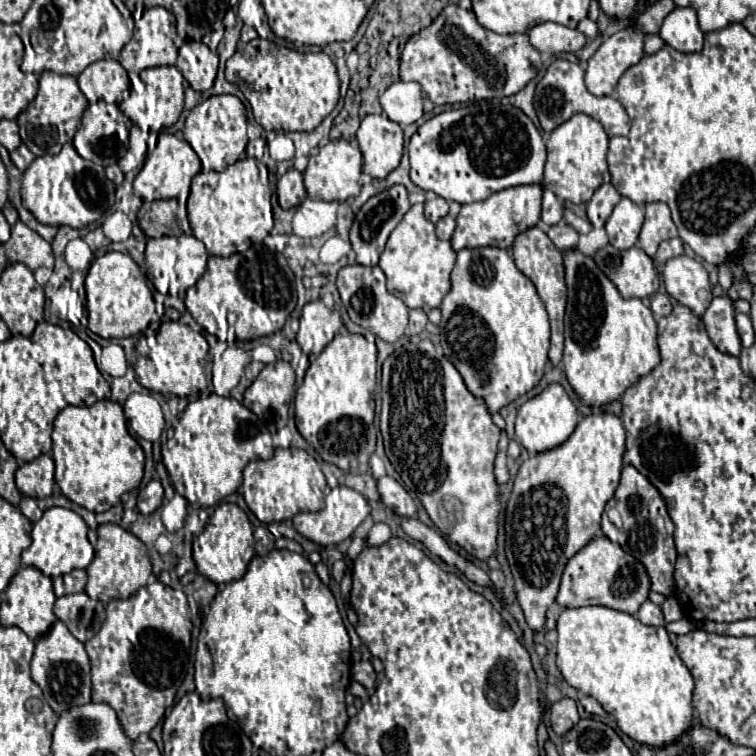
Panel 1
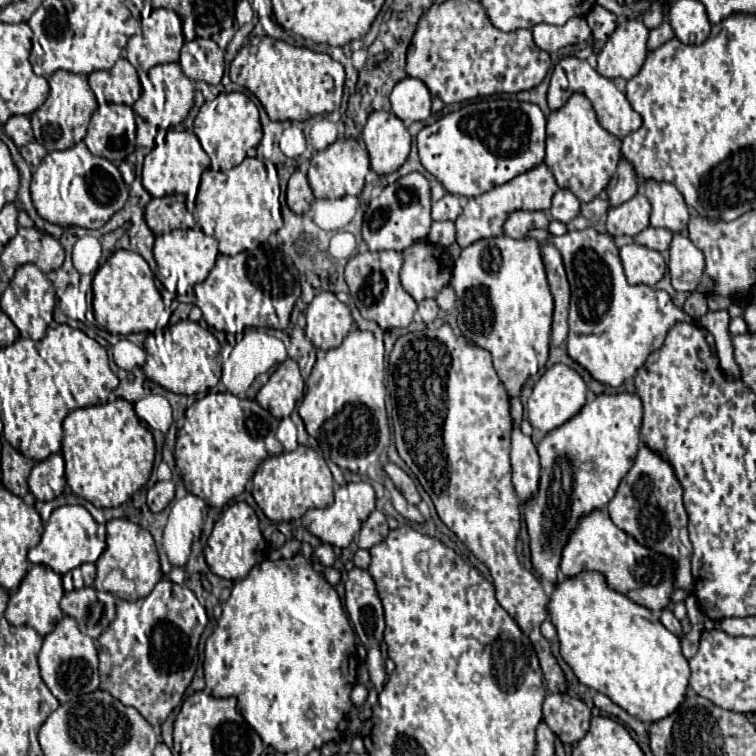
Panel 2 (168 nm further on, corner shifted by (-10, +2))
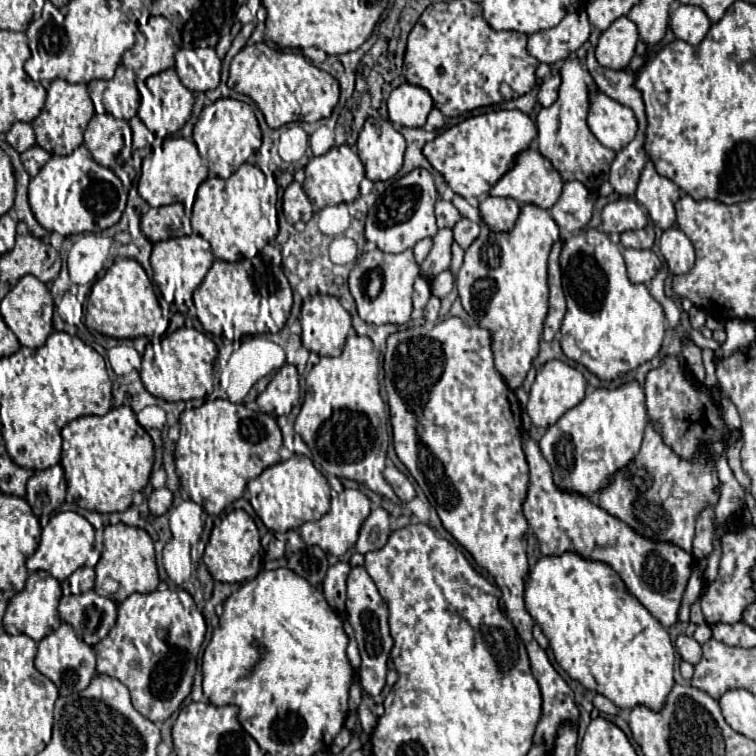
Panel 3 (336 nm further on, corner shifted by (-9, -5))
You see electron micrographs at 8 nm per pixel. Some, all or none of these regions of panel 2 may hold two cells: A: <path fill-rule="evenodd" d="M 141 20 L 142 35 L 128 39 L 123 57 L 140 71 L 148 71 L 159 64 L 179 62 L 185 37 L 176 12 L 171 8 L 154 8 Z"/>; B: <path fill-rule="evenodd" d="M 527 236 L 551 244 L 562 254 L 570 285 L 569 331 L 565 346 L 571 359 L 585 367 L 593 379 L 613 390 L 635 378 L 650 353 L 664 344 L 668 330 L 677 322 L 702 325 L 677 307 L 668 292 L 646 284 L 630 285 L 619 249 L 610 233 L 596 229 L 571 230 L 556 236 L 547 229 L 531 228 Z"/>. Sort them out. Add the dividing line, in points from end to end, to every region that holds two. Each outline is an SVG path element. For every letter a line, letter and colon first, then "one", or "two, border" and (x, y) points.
A: one
B: one

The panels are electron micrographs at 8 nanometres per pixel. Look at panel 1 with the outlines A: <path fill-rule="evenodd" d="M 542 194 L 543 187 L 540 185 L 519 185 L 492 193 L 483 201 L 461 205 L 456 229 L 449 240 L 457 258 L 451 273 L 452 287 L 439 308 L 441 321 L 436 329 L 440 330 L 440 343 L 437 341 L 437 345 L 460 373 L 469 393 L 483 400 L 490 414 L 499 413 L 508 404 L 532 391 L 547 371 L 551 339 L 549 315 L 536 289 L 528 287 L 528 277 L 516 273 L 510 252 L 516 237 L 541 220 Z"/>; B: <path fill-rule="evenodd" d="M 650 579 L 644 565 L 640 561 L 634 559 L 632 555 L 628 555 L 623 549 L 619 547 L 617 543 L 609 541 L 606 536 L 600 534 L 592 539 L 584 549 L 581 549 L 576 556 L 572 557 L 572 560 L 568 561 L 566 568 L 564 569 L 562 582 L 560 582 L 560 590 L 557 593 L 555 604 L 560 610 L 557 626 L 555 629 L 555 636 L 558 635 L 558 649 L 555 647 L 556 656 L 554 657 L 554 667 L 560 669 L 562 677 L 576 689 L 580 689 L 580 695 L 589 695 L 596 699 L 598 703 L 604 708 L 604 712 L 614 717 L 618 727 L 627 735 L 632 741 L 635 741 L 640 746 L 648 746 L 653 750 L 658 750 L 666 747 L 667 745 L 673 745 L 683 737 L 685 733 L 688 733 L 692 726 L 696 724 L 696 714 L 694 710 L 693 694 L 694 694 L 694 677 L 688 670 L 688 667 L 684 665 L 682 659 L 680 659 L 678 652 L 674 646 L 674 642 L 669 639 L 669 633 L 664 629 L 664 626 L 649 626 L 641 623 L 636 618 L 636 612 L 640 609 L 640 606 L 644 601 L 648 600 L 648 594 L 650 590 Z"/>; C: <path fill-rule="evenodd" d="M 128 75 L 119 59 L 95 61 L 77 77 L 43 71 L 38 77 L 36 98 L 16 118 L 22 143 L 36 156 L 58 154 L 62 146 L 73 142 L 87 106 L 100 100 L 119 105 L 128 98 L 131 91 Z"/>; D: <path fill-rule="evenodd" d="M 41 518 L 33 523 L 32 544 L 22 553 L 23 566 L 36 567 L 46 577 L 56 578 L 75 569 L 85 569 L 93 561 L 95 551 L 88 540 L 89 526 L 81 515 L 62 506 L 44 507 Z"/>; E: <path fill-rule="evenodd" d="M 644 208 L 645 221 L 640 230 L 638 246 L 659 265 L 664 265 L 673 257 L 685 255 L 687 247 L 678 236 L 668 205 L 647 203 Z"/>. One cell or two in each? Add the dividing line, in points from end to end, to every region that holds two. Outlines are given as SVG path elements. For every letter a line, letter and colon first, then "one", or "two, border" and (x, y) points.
A: two, border (509, 251), (496, 246), (479, 246), (475, 248), (461, 248), (457, 252)
B: two, border (560, 611), (563, 608), (569, 607), (601, 605), (634, 615)
C: two, border (77, 77), (79, 89), (89, 104)
D: one
E: two, border (677, 236), (665, 239), (657, 247), (654, 259)

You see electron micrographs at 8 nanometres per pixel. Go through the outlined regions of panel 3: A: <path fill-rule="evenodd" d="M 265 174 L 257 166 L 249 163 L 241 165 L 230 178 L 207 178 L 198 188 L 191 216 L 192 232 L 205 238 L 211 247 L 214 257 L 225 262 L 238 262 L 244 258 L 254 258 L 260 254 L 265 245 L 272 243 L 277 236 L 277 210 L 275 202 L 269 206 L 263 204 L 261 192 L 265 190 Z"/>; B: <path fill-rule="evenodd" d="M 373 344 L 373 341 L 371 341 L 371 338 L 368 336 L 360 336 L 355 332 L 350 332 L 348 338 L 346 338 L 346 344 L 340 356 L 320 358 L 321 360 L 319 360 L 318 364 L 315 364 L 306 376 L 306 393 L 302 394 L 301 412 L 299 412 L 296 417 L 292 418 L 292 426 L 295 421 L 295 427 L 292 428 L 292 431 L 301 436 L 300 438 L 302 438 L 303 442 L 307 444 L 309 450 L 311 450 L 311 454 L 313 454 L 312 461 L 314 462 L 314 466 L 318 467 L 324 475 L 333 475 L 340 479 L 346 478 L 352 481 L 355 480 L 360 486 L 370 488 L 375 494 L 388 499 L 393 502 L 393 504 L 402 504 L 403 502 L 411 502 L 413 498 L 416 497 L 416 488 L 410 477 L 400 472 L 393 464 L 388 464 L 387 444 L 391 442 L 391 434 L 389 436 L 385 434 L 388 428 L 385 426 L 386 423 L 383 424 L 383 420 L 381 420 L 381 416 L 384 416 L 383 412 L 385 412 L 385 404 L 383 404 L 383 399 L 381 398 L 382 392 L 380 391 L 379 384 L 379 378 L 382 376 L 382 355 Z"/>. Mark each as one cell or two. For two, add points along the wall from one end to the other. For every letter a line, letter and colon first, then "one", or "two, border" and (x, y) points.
A: one
B: two, border (387, 463), (382, 471), (382, 475), (402, 502)

